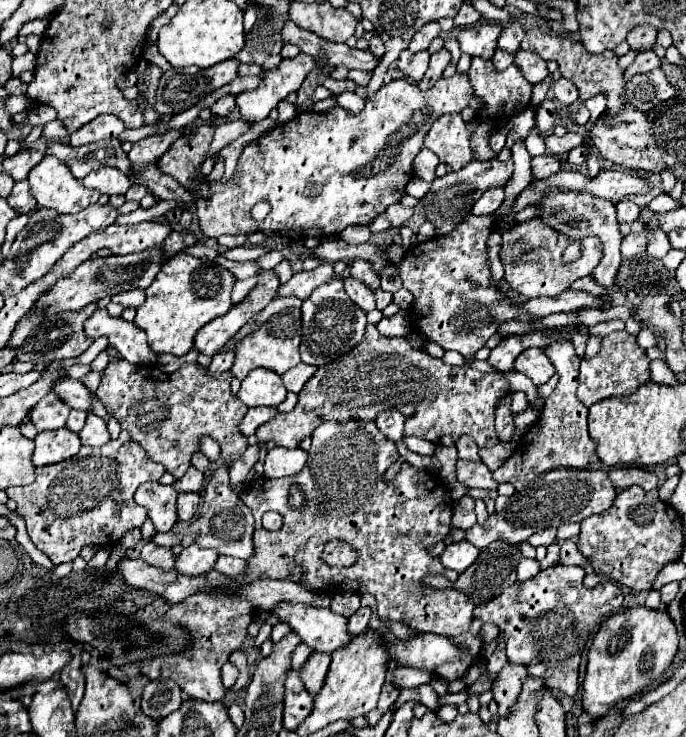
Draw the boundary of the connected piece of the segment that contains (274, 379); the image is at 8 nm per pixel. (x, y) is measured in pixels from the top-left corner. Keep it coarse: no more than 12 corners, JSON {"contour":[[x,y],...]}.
{"contour":[[253,369],[241,383],[247,407],[277,407],[287,389],[269,369]]}

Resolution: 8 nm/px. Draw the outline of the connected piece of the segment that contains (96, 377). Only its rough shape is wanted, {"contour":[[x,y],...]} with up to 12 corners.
{"contour":[[92,371],[80,381],[95,393],[102,380],[102,373]]}

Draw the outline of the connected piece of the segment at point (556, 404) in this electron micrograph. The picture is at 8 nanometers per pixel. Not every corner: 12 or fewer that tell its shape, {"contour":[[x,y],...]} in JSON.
{"contour":[[567,339],[543,351],[559,383],[543,415],[497,471],[527,487],[557,467],[585,469],[595,453],[575,395],[581,359]]}

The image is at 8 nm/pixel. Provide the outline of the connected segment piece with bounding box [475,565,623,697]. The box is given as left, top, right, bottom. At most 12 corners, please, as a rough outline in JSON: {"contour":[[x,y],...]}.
{"contour":[[553,565],[485,607],[511,663],[573,697],[589,635],[621,609],[611,581]]}

